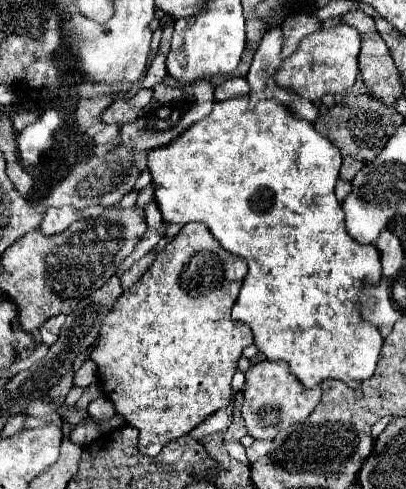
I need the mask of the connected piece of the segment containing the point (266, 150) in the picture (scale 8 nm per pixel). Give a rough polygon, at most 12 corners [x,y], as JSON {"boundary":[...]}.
{"boundary":[[215,102],[147,170],[249,272],[231,310],[305,388],[373,376],[381,280],[341,154]]}

